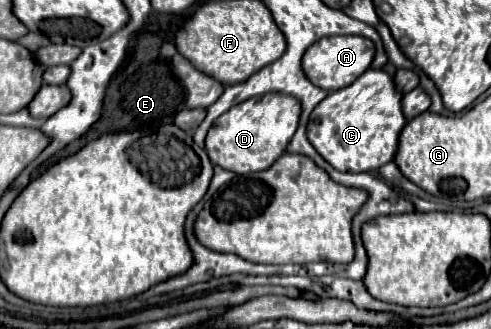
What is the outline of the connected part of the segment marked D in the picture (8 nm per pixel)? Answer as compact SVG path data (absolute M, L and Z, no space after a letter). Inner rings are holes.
M277 92L245 100L215 120L205 136L207 156L215 166L235 174L261 172L285 152L289 140L297 130L299 114L301 104L295 98Z

